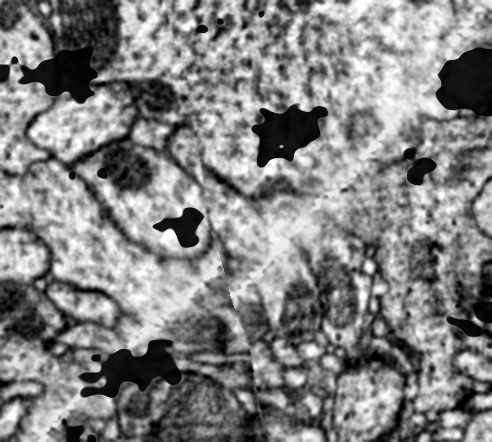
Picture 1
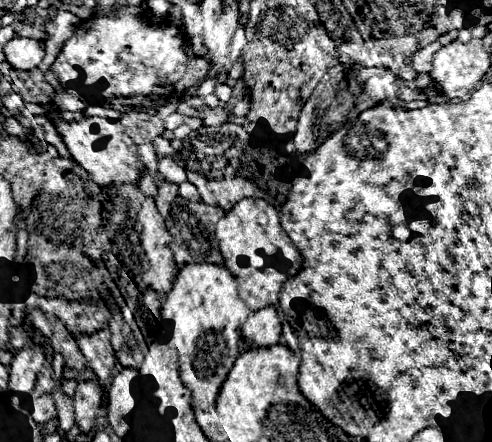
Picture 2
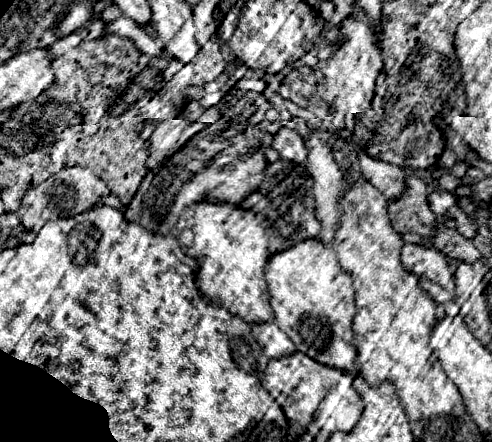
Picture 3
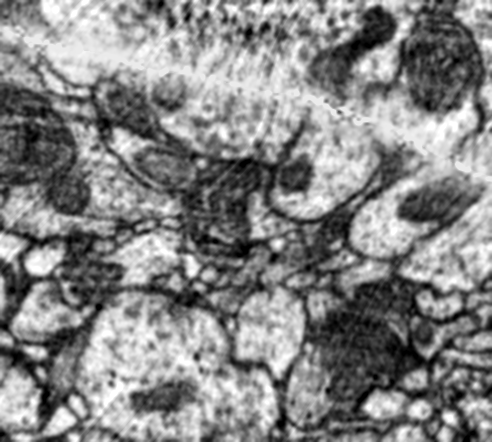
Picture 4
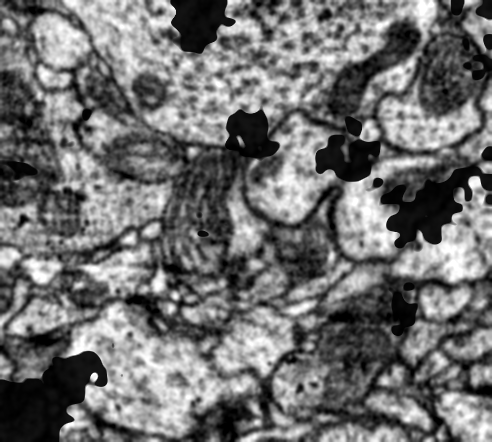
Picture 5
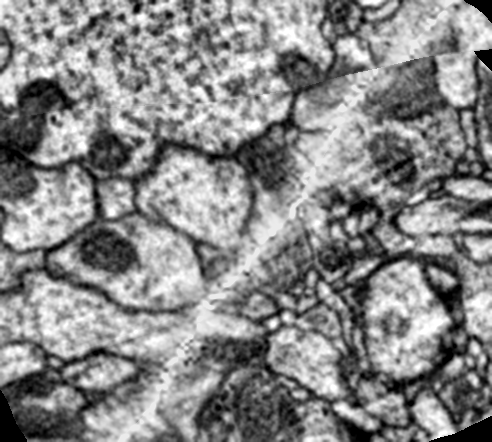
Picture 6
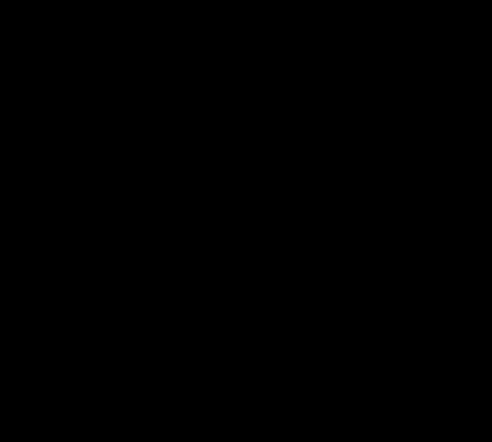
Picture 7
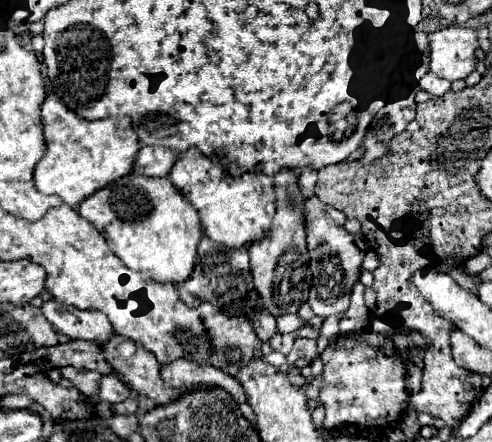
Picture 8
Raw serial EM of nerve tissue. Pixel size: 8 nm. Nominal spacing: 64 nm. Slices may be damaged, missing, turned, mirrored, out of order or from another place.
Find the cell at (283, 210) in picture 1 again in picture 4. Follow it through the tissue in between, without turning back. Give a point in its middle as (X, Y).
(328, 169)

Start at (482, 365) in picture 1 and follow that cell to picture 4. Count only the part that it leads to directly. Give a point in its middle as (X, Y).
(38, 318)

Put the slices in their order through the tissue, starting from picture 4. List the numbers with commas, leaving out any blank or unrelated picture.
4, 5, 2, 6, 3, 8, 1

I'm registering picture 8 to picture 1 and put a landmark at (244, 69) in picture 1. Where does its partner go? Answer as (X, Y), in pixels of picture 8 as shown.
(243, 69)

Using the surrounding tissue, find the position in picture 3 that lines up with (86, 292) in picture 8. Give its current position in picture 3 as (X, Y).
(402, 283)

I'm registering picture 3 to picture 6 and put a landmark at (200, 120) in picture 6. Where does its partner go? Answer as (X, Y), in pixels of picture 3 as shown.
(165, 287)

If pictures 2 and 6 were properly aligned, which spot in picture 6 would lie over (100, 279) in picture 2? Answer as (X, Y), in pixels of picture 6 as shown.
(204, 393)

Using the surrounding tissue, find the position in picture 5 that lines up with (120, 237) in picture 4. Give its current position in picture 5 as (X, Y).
(112, 247)

